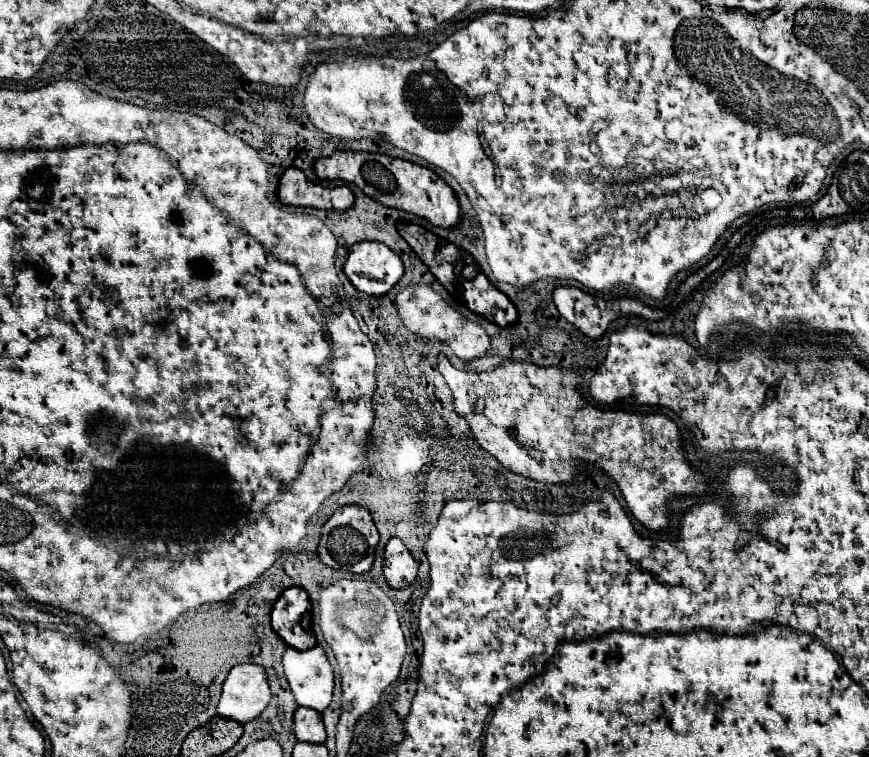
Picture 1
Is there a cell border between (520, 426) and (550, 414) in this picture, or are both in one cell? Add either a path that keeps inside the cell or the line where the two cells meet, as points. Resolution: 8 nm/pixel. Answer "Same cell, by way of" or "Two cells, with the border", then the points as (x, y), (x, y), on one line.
Same cell, by way of (535, 418)

